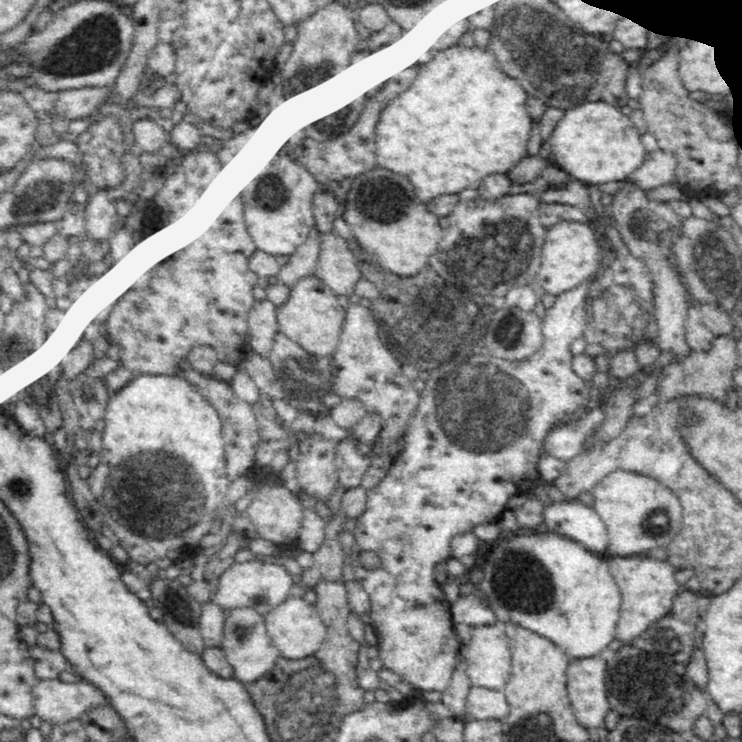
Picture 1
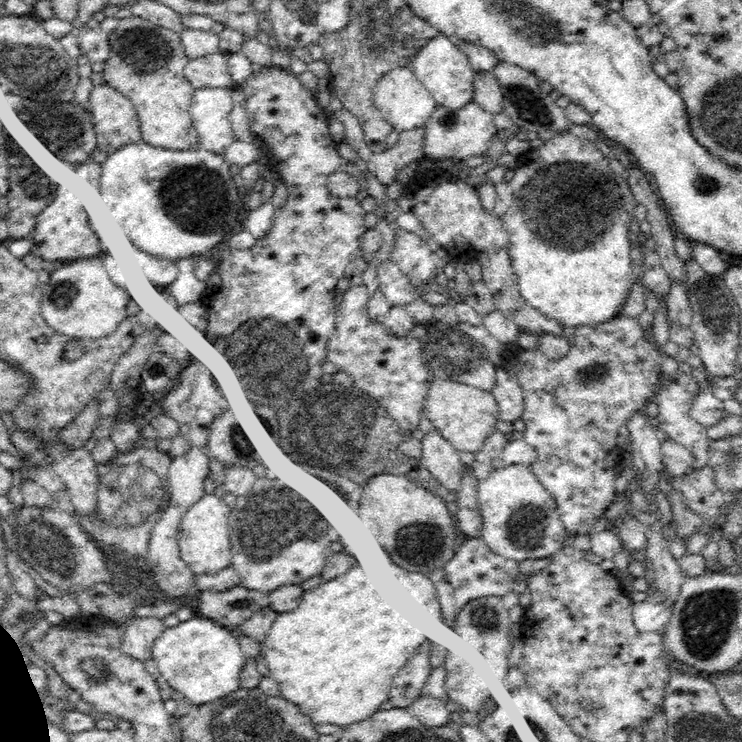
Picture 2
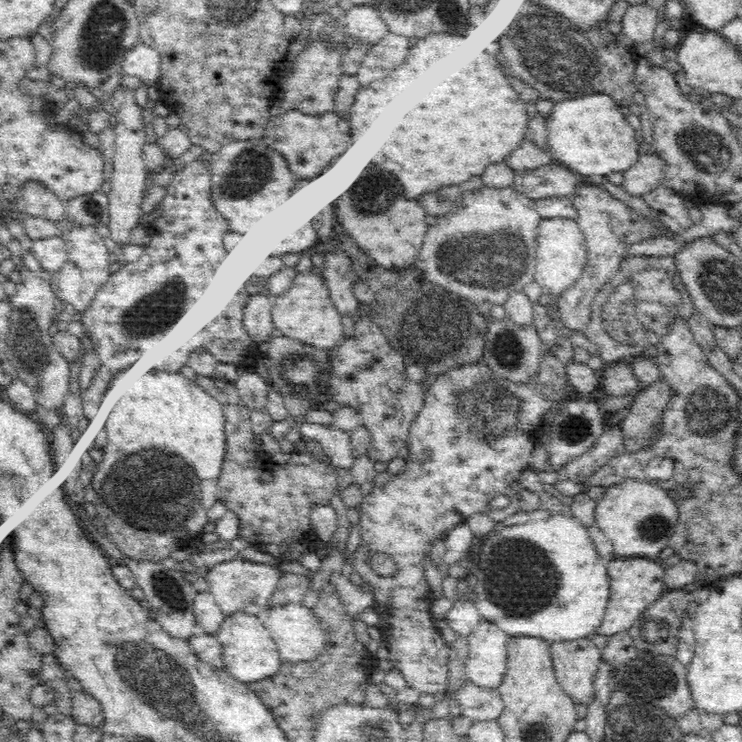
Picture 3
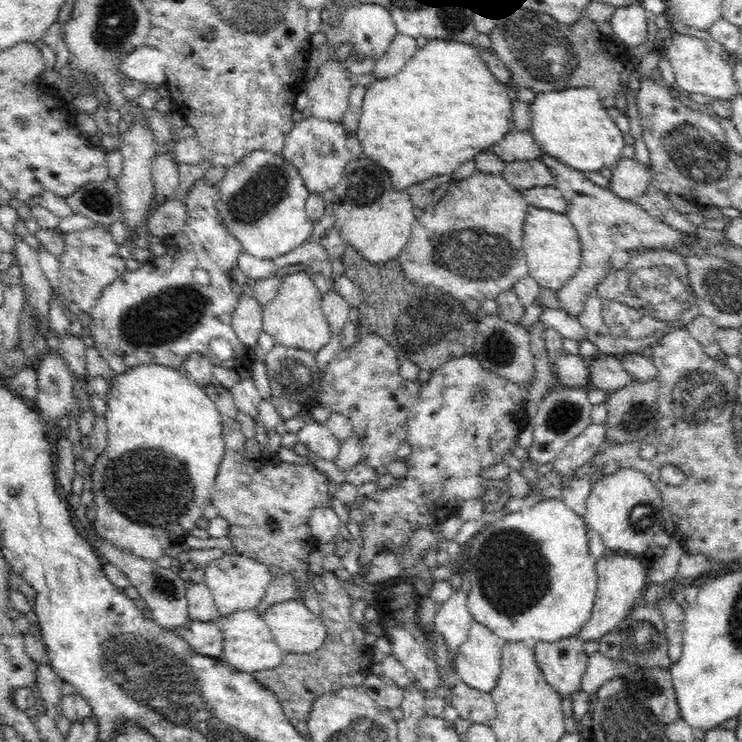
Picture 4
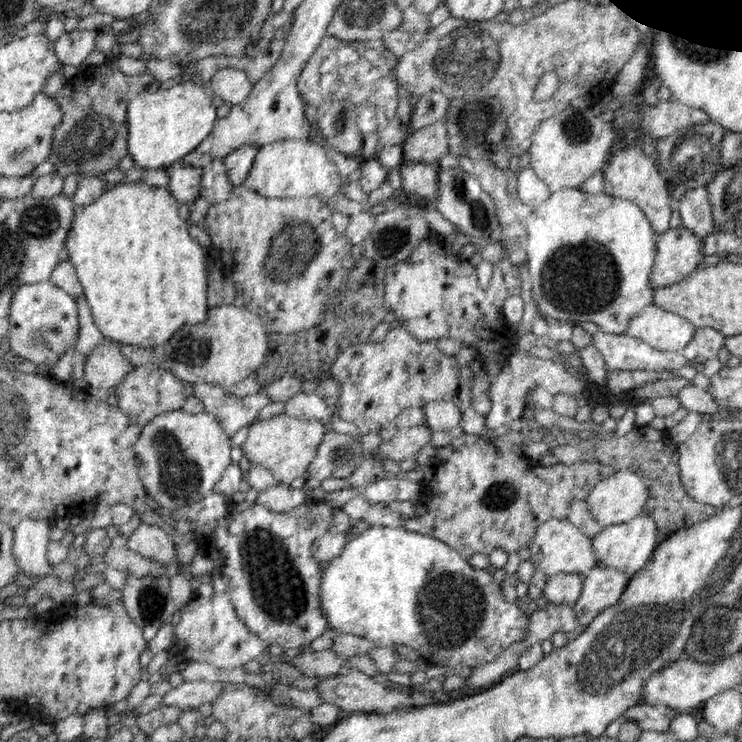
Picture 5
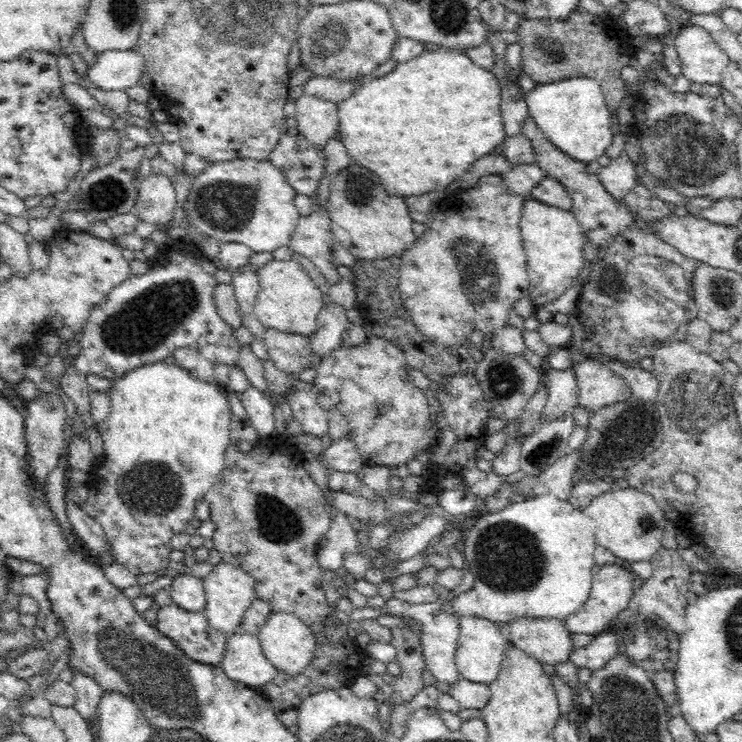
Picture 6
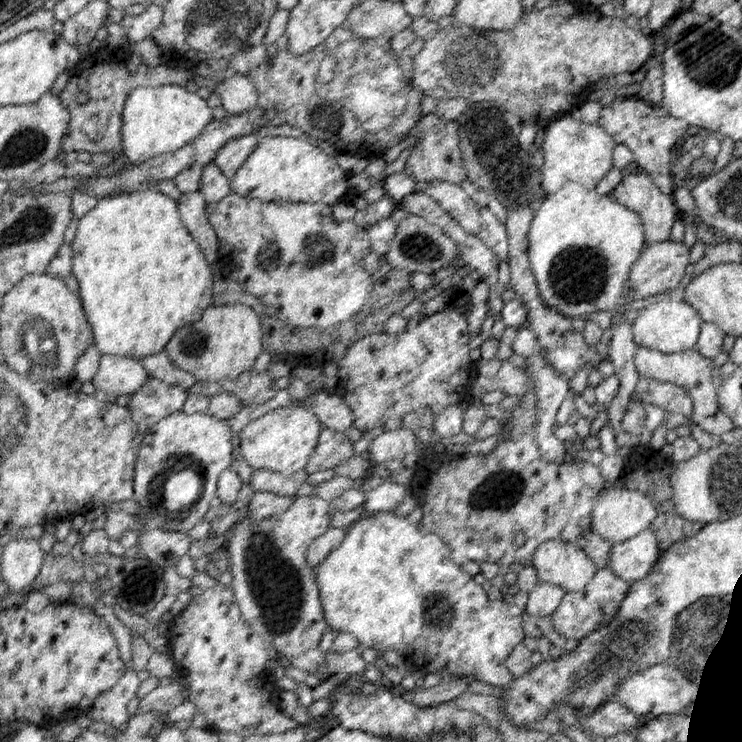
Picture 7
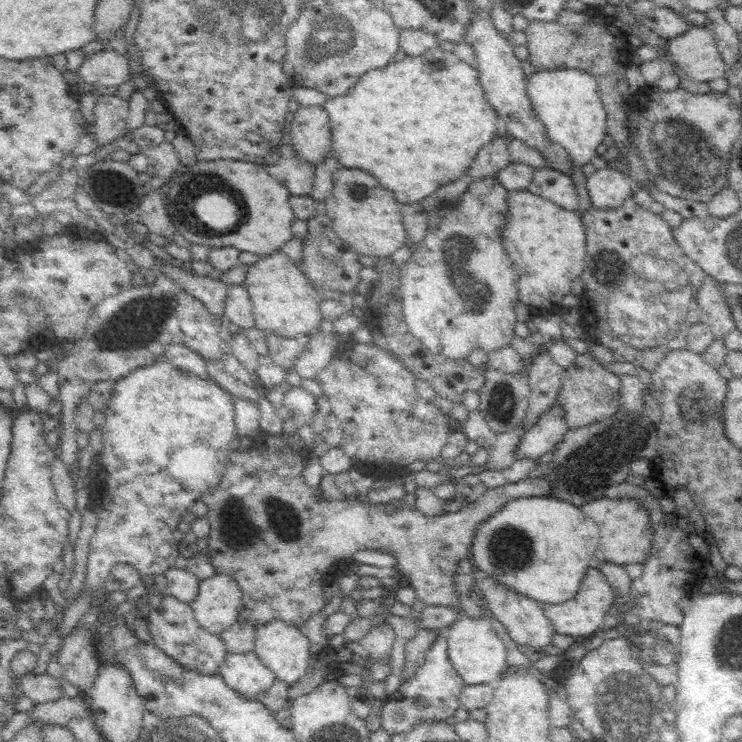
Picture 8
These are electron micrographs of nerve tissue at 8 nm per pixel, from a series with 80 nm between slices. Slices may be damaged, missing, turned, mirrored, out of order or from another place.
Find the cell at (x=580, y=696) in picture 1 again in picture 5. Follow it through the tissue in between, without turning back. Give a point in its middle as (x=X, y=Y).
(x=679, y=252)

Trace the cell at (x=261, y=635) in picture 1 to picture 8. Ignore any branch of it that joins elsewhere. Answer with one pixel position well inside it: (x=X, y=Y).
(x=246, y=675)

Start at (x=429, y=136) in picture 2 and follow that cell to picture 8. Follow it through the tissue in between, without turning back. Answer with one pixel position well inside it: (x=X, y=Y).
(x=216, y=609)

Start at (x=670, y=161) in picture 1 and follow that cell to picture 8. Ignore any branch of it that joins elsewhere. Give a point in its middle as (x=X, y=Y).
(x=609, y=189)

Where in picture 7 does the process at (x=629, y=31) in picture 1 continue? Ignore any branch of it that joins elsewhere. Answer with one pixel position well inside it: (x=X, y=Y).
(x=80, y=27)

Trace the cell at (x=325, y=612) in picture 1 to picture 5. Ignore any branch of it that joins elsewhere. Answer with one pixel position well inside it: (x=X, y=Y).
(x=648, y=451)

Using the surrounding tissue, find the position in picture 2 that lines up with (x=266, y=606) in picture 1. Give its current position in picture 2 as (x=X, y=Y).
(x=437, y=118)

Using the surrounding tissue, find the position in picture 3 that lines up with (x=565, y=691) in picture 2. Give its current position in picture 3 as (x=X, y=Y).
(x=247, y=6)

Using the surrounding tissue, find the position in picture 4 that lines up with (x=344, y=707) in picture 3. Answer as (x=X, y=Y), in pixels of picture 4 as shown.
(x=345, y=697)

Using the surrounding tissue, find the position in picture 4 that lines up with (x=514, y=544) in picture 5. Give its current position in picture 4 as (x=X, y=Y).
(x=228, y=542)

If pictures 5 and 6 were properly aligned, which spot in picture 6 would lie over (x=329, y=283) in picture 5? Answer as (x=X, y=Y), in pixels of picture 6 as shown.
(x=454, y=311)

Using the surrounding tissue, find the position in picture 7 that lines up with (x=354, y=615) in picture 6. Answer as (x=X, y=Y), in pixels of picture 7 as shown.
(x=606, y=440)

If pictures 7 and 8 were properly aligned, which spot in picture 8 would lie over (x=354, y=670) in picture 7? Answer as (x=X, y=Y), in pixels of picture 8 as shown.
(x=75, y=418)

